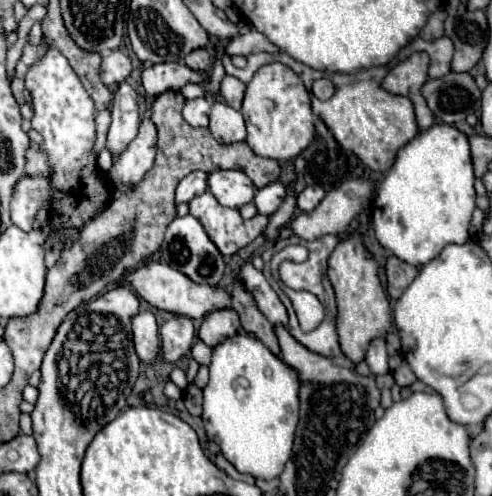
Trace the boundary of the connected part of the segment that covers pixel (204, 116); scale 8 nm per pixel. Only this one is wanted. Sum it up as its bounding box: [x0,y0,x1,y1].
[183,98,209,126]

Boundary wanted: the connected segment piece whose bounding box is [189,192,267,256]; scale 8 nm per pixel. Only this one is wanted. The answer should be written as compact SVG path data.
M211 192L195 196L189 206L189 212L199 218L223 256L233 256L237 250L245 248L263 232L263 226L267 226L267 216L257 214L251 220L243 220L239 210L221 206Z

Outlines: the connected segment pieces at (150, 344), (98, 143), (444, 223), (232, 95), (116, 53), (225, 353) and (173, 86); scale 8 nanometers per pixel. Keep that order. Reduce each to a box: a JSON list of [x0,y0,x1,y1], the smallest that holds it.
[[131,310,159,362],[95,110,111,154],[371,124,475,266],[221,76,245,110],[101,50,131,86],[203,334,299,480],[143,62,205,96]]

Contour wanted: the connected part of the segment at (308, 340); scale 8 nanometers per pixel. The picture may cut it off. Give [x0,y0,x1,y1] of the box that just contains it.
[291,318,341,356]

